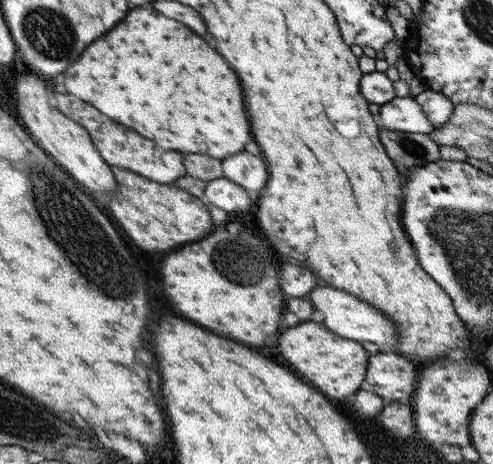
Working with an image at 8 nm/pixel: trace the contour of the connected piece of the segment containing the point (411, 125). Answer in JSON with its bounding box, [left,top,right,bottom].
[372,96,434,135]

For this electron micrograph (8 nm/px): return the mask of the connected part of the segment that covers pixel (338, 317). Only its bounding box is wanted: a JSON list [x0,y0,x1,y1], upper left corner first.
[309,286,397,346]

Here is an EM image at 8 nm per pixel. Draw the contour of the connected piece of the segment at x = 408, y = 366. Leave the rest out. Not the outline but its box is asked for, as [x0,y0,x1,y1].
[365,352,416,401]

